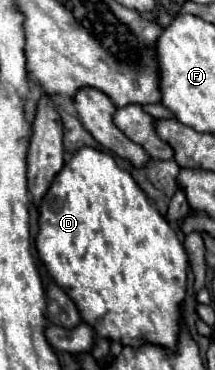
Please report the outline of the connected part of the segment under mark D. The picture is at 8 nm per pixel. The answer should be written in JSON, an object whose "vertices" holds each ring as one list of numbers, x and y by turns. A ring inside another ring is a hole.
{"vertices":[[92,147,74,151,42,197,38,213,36,251,40,261,52,279,72,297,82,319,92,325,100,337,132,347,144,343,176,347,176,331,180,331,182,317,180,307,186,297,188,255,176,231,148,201,132,175,118,167,110,153]]}

